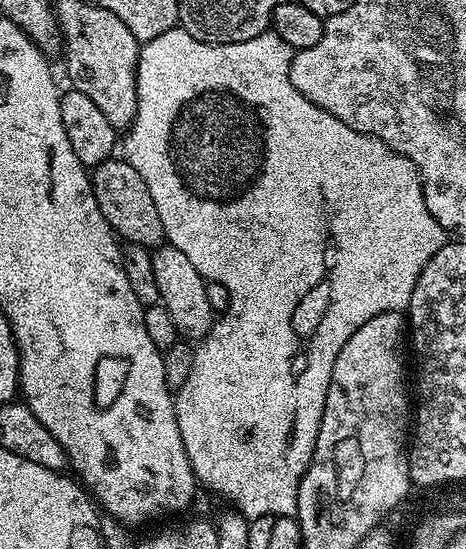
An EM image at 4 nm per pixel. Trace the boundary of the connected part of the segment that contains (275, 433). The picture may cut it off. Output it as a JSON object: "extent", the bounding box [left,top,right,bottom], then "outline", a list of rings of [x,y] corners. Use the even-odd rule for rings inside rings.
{"extent":[123,25,447,520],"outline":[[[179,25],[167,33],[159,33],[159,37],[149,39],[140,48],[137,57],[137,112],[123,135],[123,158],[136,169],[139,177],[143,177],[143,181],[147,181],[155,209],[159,209],[159,221],[163,221],[168,246],[187,253],[191,265],[195,265],[206,280],[222,283],[230,293],[230,307],[214,318],[213,328],[196,344],[191,377],[187,377],[187,381],[176,391],[175,402],[179,433],[183,437],[193,474],[204,486],[206,483],[211,490],[223,495],[231,502],[228,504],[248,520],[265,515],[296,516],[297,490],[309,468],[315,441],[319,437],[335,357],[339,357],[343,345],[351,333],[359,329],[359,325],[367,325],[367,321],[371,321],[371,317],[379,317],[379,313],[404,312],[408,308],[419,273],[423,273],[427,261],[431,261],[431,257],[435,257],[447,241],[443,225],[439,225],[427,209],[425,189],[415,164],[402,161],[381,139],[351,129],[351,125],[345,125],[339,117],[307,101],[307,97],[303,97],[303,93],[299,93],[289,80],[289,62],[294,54],[293,47],[271,29],[259,37],[251,37],[251,41],[238,43],[204,43],[191,37],[191,33]],[[249,299],[269,299],[269,303],[249,303]]]}

